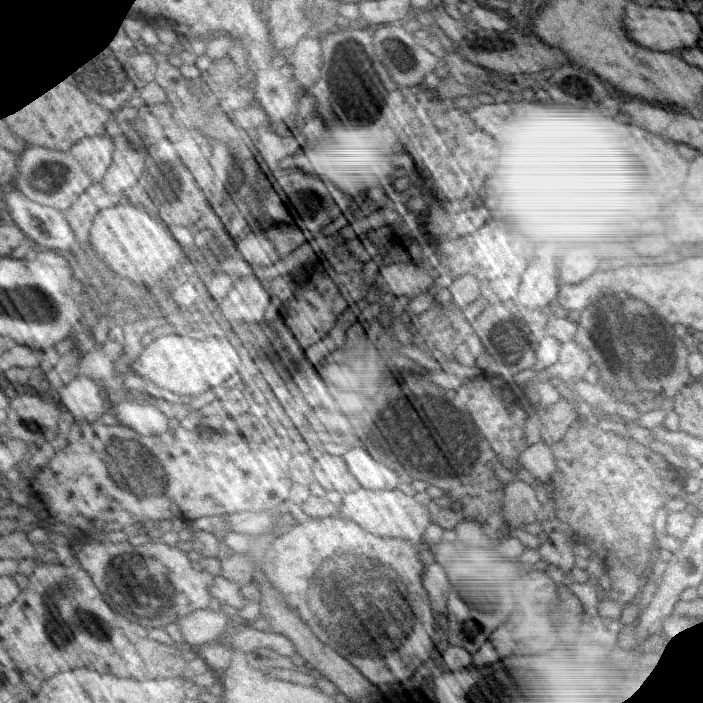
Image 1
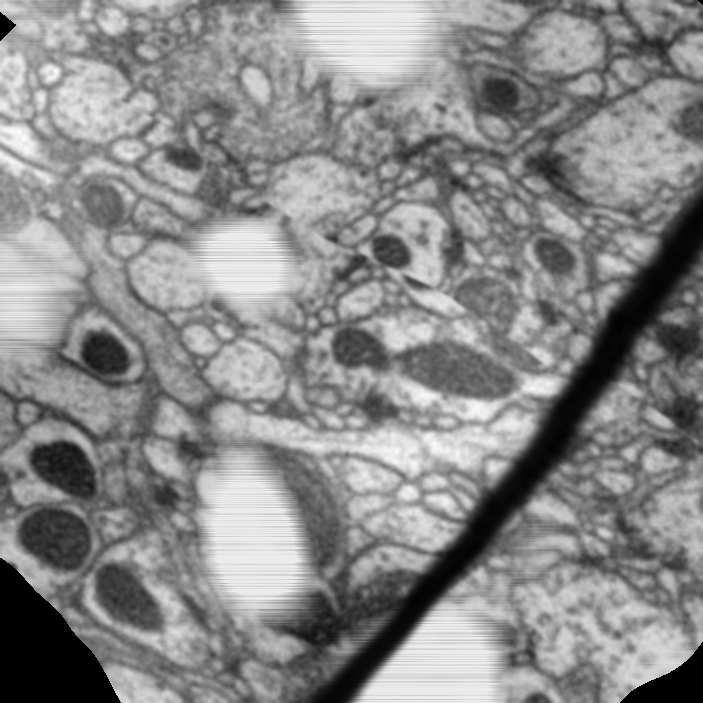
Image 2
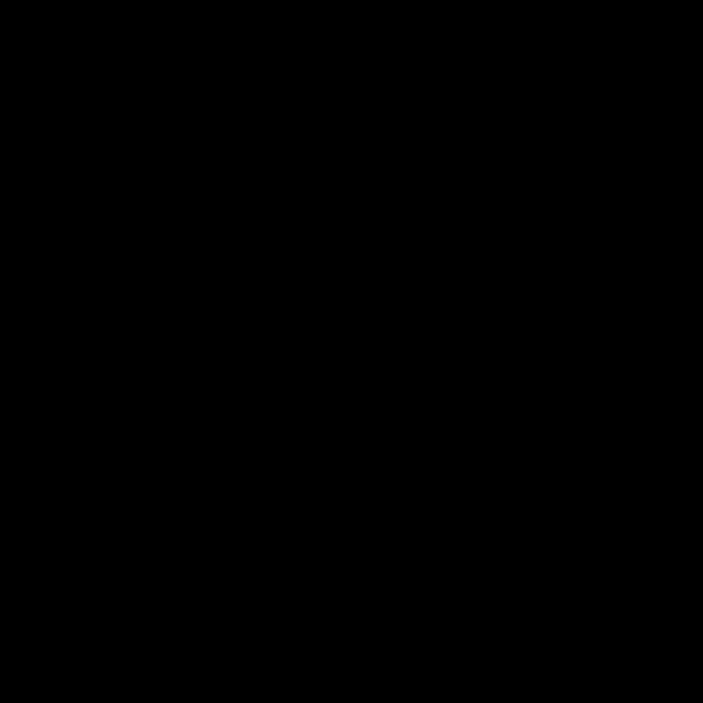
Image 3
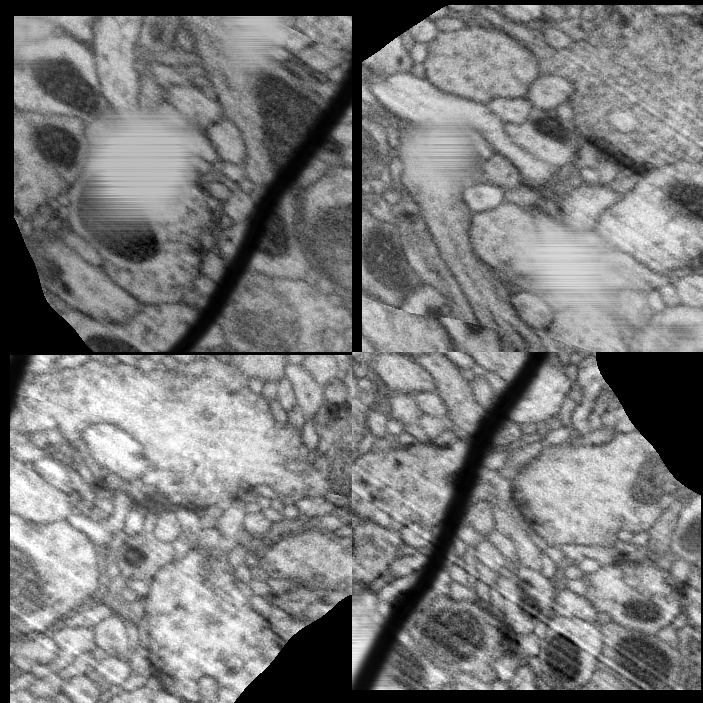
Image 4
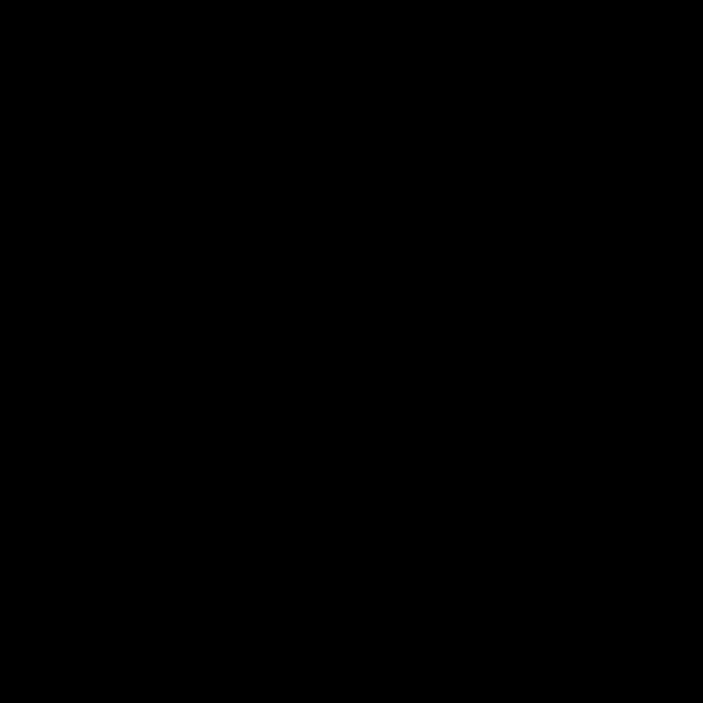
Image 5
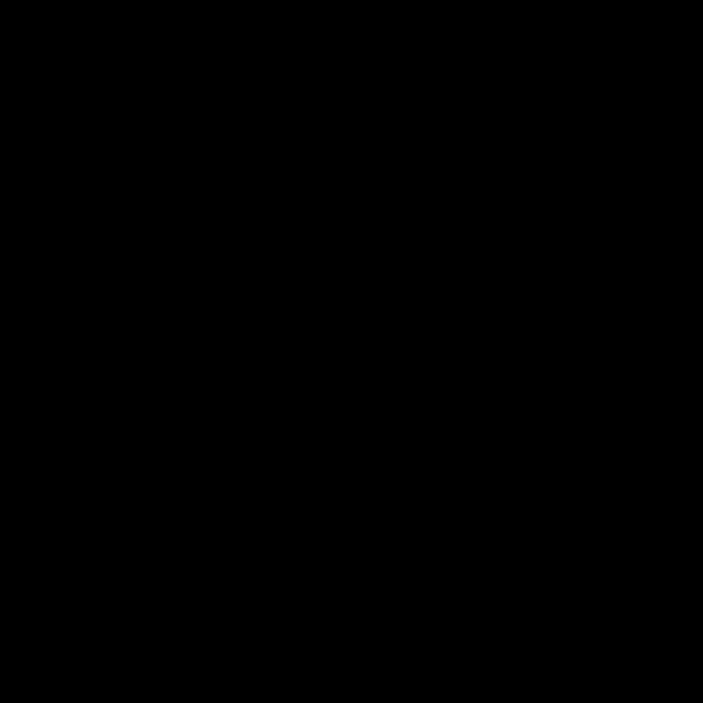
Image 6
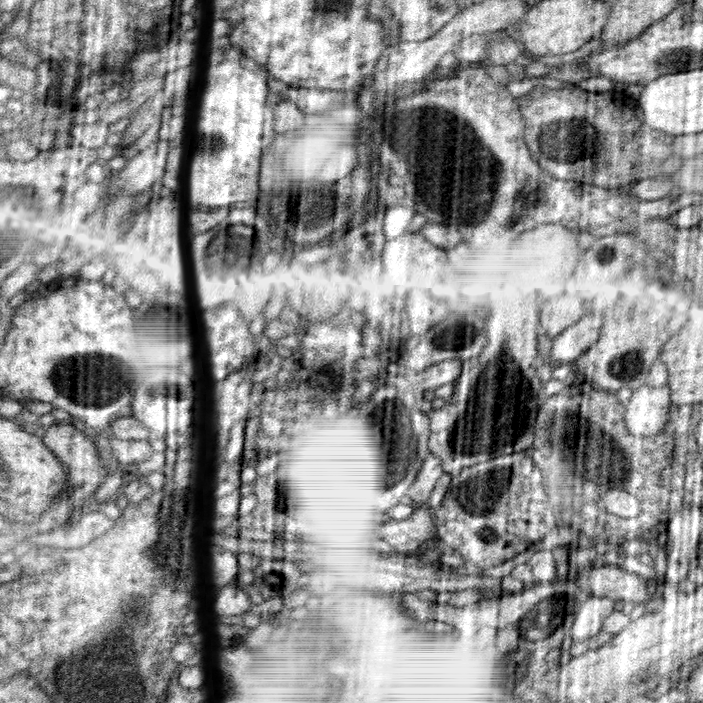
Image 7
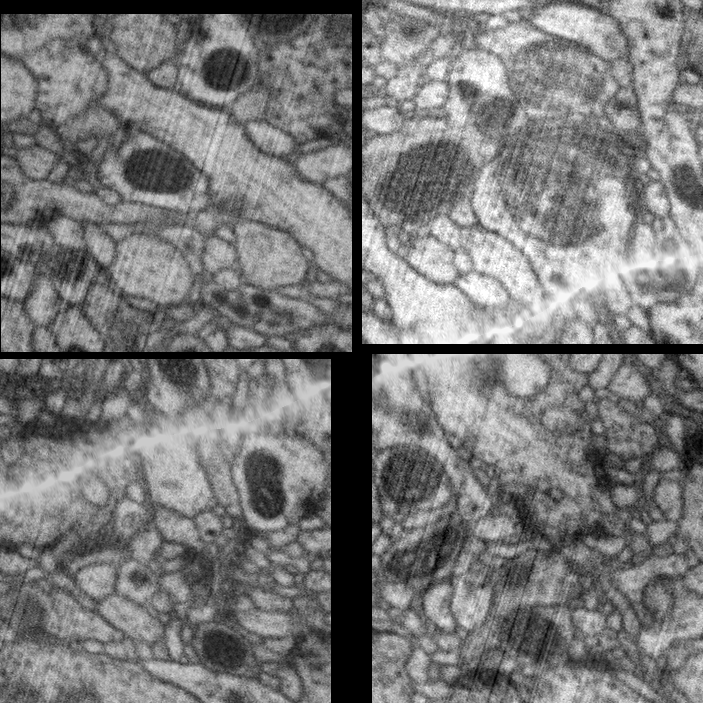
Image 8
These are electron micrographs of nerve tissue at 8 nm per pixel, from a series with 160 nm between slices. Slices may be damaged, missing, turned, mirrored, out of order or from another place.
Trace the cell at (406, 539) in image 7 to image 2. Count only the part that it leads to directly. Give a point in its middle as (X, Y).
(470, 222)

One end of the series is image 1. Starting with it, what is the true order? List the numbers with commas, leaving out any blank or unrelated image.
1, 8, 2, 4, 7

